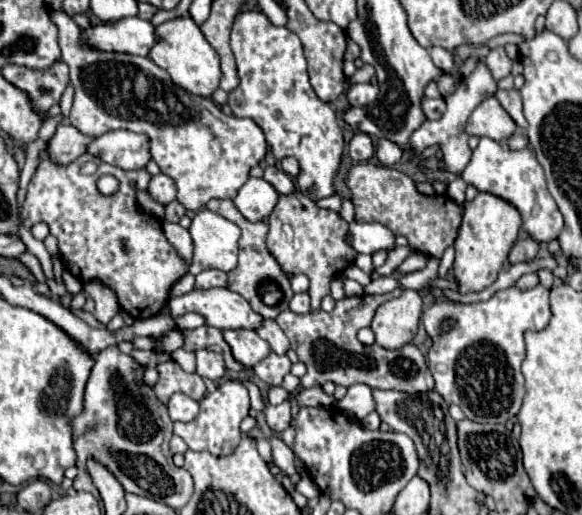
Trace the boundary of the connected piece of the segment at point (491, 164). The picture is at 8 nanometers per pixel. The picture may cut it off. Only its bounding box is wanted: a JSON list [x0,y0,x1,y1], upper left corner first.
[462,137,562,243]

